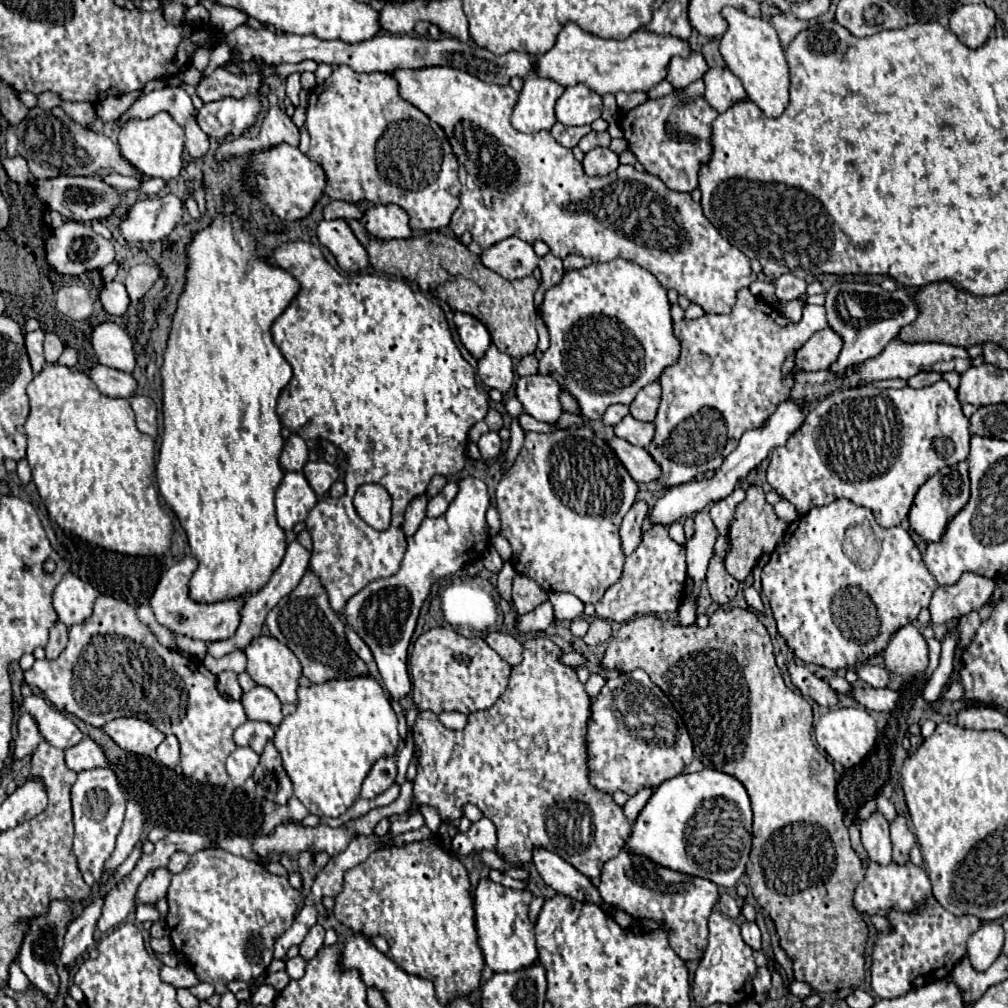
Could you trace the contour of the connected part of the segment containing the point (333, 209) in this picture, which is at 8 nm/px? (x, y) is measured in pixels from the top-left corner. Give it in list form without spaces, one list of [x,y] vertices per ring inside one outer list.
[[[330,201],[324,207],[324,219],[360,219],[362,211],[346,201]]]

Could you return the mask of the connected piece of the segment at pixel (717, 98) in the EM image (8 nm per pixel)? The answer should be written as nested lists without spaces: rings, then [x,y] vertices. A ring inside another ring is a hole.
[[[710,67],[704,77],[706,85],[706,101],[718,111],[724,113],[724,109],[732,107],[736,101],[746,101],[746,91],[740,83],[740,79],[728,69],[728,67]]]

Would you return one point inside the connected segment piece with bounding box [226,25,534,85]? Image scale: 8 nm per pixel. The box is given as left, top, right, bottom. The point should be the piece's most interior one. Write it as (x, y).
(384, 53)

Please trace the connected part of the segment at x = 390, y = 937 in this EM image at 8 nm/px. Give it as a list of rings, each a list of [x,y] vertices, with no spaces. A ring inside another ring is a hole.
[[[434,839],[408,843],[402,847],[382,847],[370,853],[364,863],[356,865],[344,875],[342,891],[334,901],[334,915],[342,925],[350,927],[356,935],[382,935],[388,941],[390,959],[406,973],[430,979],[436,987],[436,997],[440,1003],[448,1005],[450,1001],[466,997],[480,987],[484,955],[480,953],[476,941],[474,899],[468,873],[464,865]]]

